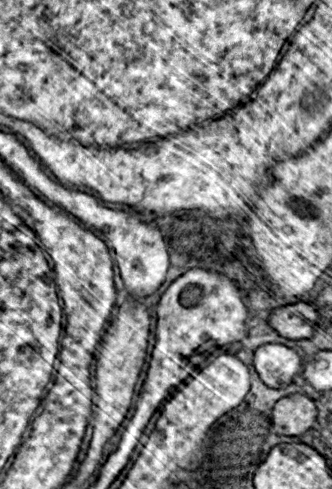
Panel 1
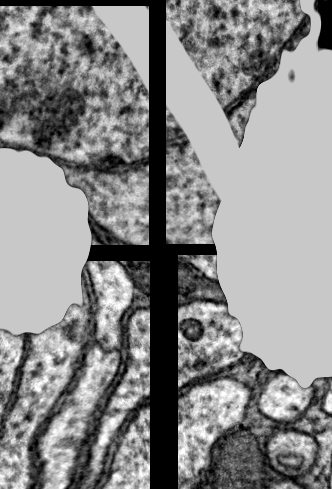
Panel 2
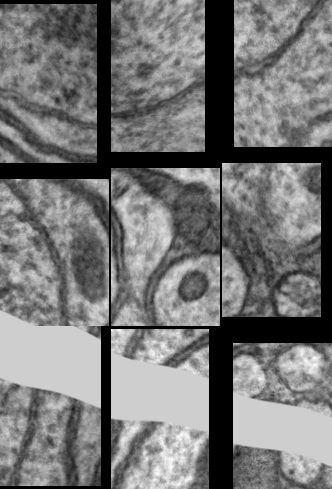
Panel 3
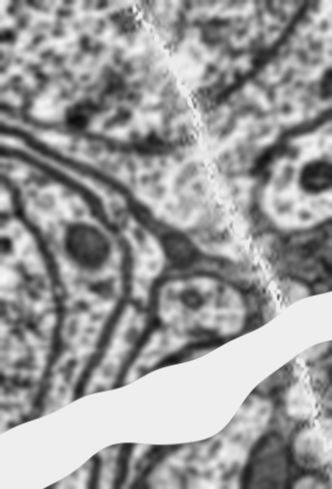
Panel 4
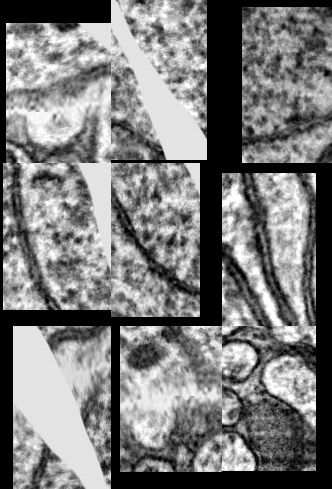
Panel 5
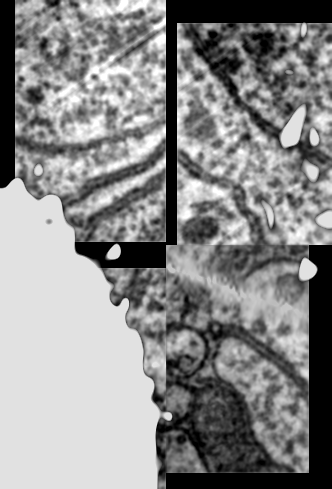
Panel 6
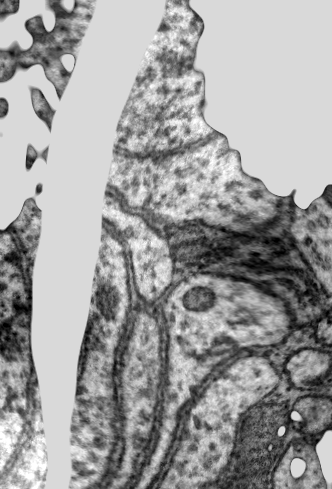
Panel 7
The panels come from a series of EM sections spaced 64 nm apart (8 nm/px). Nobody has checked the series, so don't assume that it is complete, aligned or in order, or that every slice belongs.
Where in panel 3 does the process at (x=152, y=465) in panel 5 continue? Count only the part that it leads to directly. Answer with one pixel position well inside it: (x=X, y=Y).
(x=310, y=298)

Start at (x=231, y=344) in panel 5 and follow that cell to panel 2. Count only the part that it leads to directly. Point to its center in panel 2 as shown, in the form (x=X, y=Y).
(x=287, y=397)

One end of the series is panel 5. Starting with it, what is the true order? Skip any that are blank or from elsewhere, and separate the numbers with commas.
5, 1, 7, 6, 3, 4, 2

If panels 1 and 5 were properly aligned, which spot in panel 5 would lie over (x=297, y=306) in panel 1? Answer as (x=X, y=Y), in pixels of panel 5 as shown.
(x=150, y=460)

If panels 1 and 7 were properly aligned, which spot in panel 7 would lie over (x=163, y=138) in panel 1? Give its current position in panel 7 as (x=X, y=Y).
(x=185, y=147)

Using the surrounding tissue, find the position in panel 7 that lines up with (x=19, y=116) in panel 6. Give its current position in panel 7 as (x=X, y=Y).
(x=193, y=121)

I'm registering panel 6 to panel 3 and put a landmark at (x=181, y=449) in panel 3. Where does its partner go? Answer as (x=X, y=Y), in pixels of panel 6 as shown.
(x=264, y=398)

